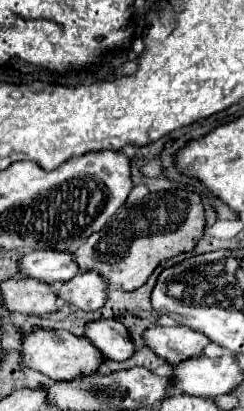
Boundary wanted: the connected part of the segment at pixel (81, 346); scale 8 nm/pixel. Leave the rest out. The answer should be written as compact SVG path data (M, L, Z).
M33 327L29 333L21 333L21 365L37 369L39 373L61 381L61 379L75 379L81 375L91 375L99 369L103 355L85 339L85 337L75 337L69 331L63 329L43 329L43 327Z

